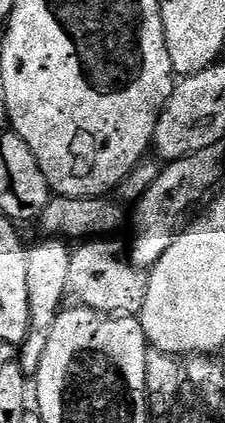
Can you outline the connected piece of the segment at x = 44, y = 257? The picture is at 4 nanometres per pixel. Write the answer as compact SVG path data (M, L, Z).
M47 237L36 247L26 248L28 268L26 270L26 288L29 291L29 321L31 331L25 337L18 348L17 362L19 368L28 377L34 377L37 369L41 369L41 357L45 357L45 348L49 345L49 333L53 333L53 325L57 321L59 312L65 306L65 300L69 292L69 261L72 248L64 240L58 237Z

